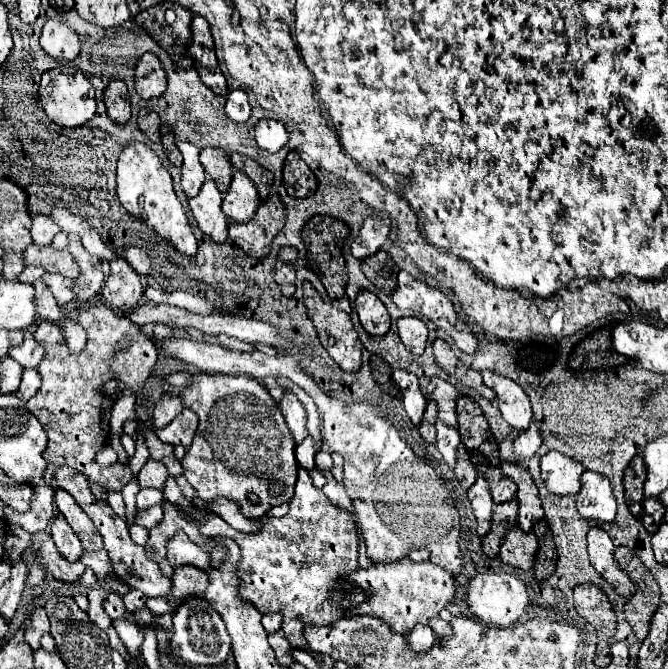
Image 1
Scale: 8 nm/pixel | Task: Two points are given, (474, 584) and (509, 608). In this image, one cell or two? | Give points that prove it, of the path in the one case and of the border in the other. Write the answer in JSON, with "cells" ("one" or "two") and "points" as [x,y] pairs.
{"cells":"one","points":[[480,600],[512,604]]}

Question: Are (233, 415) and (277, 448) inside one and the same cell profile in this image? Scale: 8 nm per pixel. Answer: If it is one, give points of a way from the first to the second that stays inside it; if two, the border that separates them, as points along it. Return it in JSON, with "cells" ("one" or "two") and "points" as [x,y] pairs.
{"cells":"one","points":[[258,425]]}

